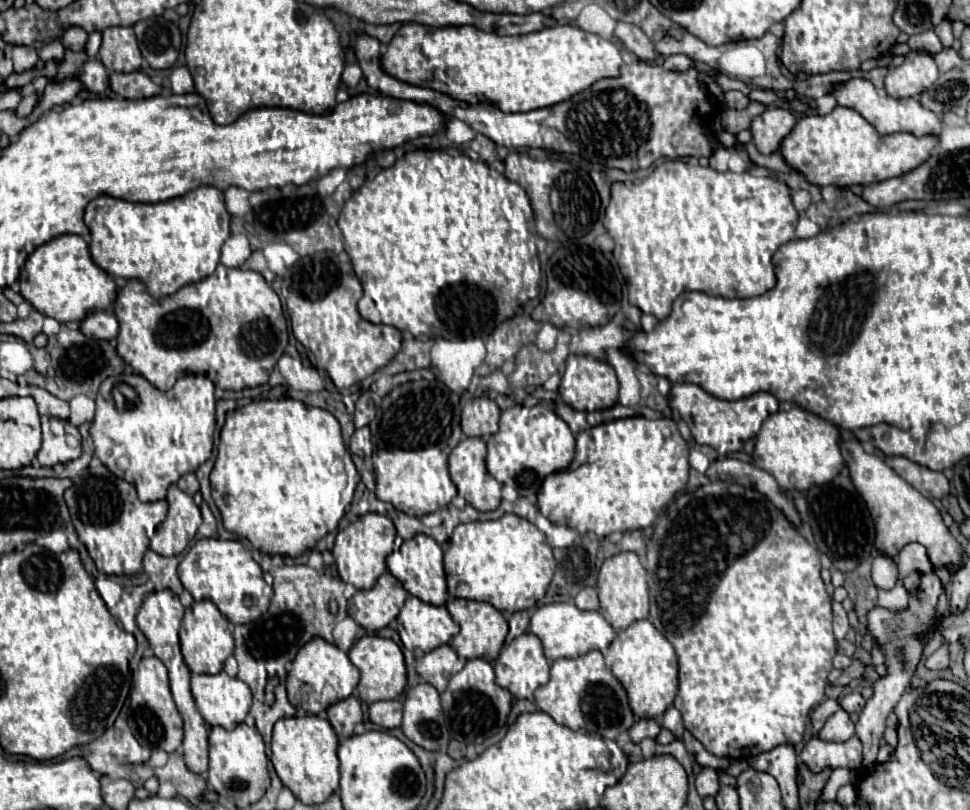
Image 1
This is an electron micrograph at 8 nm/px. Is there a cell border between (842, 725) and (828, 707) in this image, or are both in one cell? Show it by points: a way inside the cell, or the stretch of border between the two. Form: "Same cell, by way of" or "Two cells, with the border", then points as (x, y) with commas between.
Two cells, with the border (814, 733), (819, 732), (825, 726), (827, 719), (829, 719), (831, 715), (834, 715), (840, 708)

